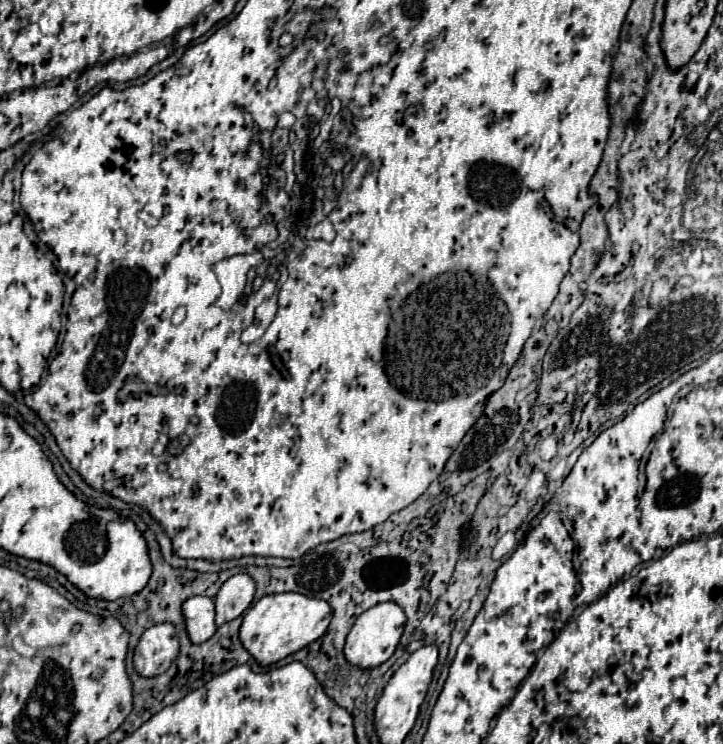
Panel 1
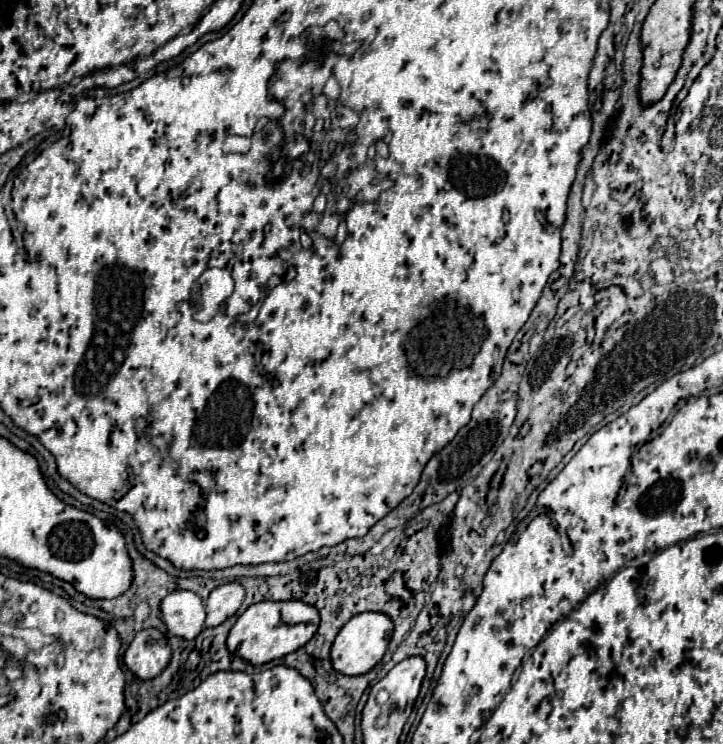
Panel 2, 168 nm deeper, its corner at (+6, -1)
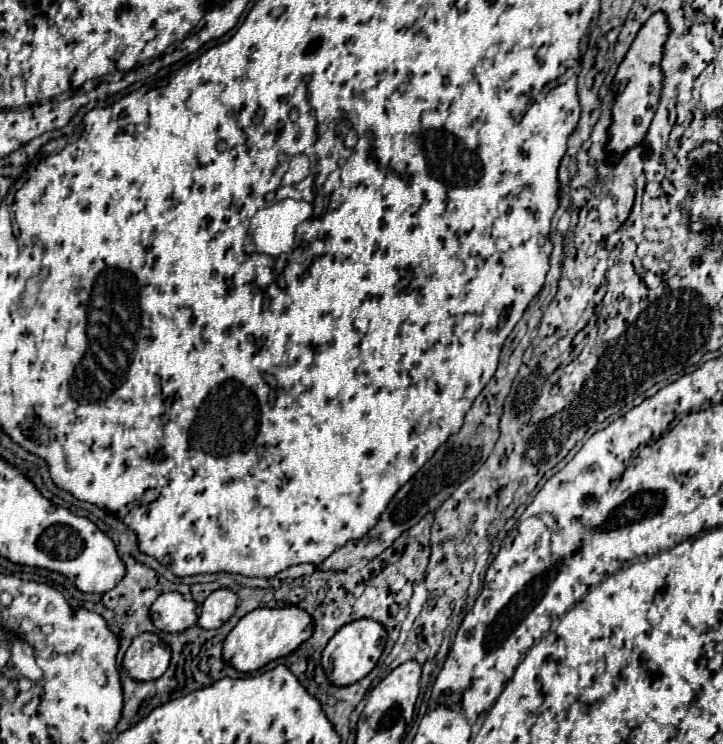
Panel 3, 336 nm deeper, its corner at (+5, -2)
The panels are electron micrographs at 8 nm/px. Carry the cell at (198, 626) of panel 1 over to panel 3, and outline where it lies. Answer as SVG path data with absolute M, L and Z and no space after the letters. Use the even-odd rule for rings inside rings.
M161 593L153 603L153 607L149 609L149 613L151 613L153 625L167 633L185 631L185 627L191 627L197 623L197 603L193 599L185 599L181 593Z

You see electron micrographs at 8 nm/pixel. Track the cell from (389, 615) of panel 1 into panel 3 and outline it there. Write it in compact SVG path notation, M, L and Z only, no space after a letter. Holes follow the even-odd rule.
M359 619L359 621L351 621L347 625L343 625L327 643L327 647L323 649L323 671L327 673L329 681L337 687L347 687L357 683L359 679L363 679L377 663L377 659L383 653L383 645L387 639L387 631L381 623L373 621L373 619Z

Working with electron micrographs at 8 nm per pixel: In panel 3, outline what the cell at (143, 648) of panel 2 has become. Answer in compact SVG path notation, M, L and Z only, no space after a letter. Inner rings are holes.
M141 633L129 645L123 669L135 681L153 681L167 671L169 659L171 647L167 643L163 643L155 633Z

